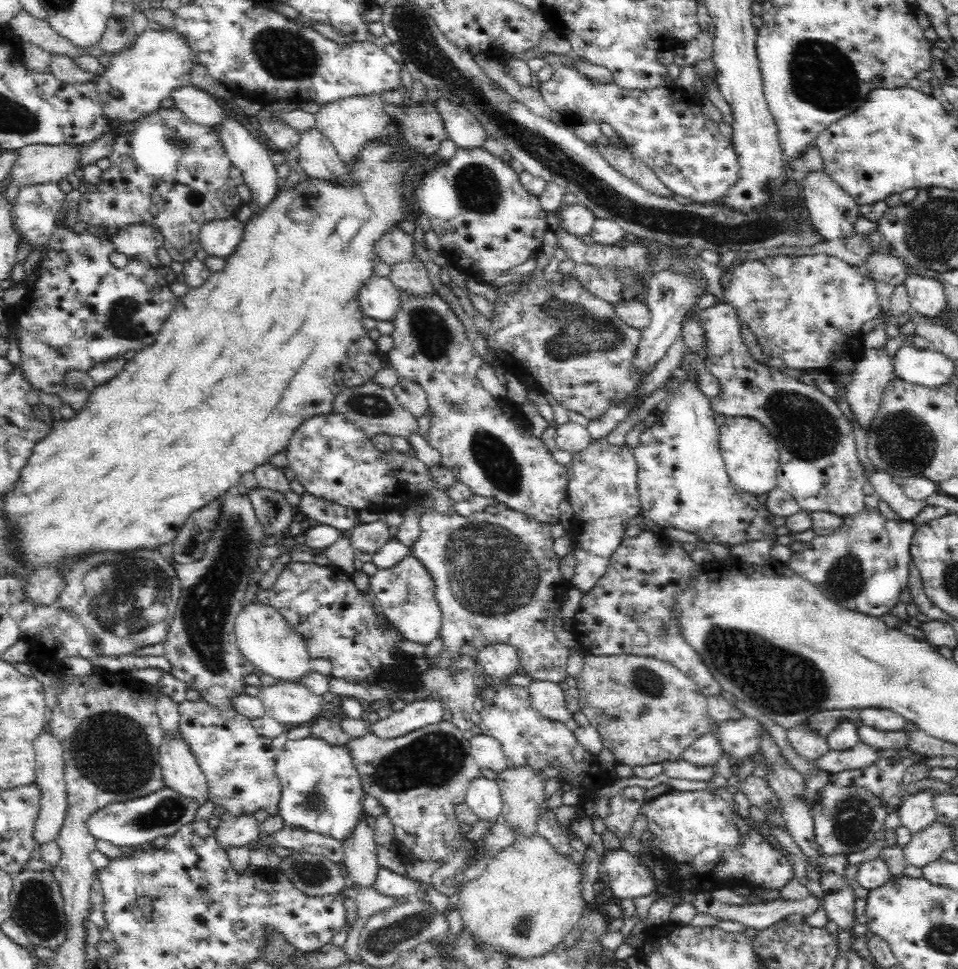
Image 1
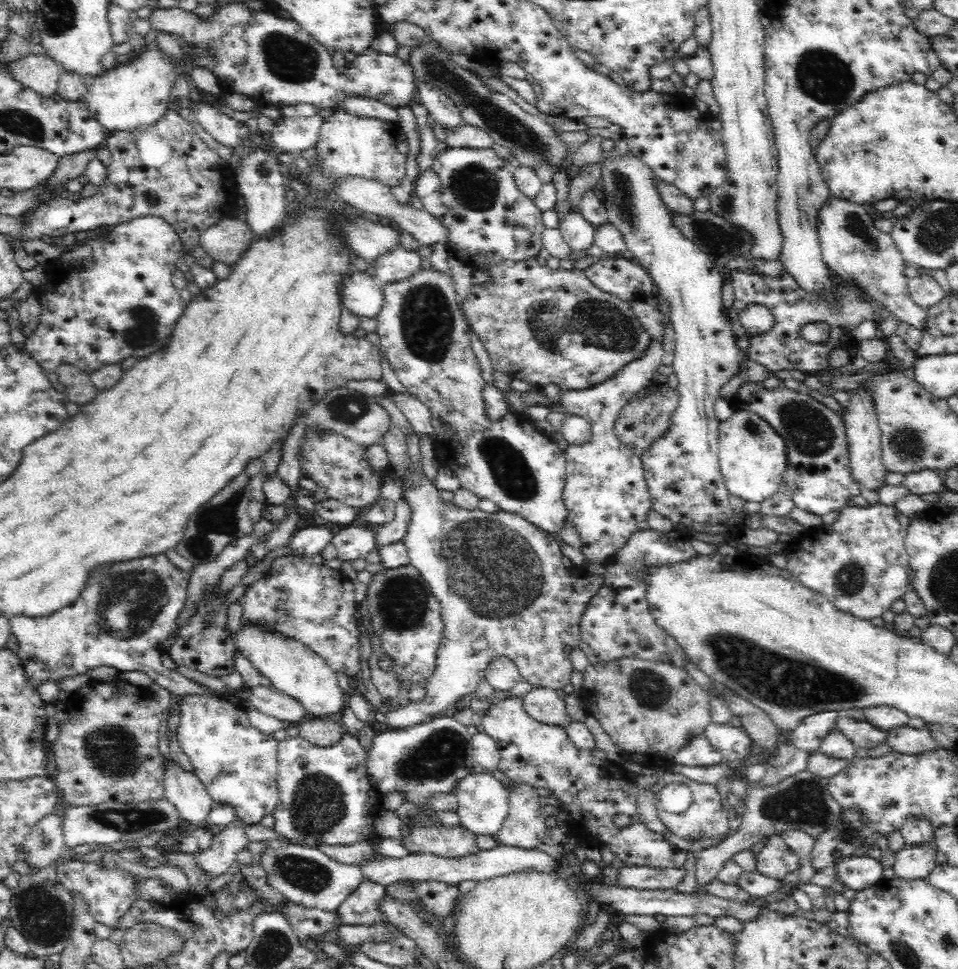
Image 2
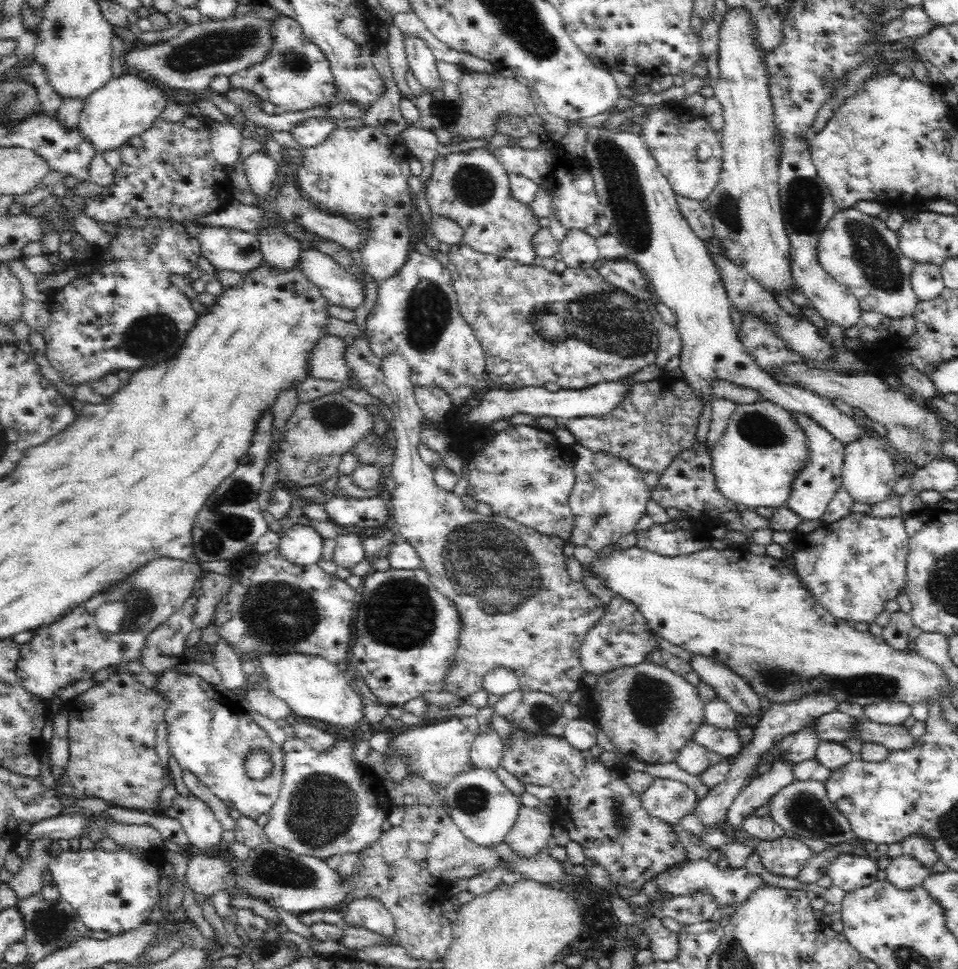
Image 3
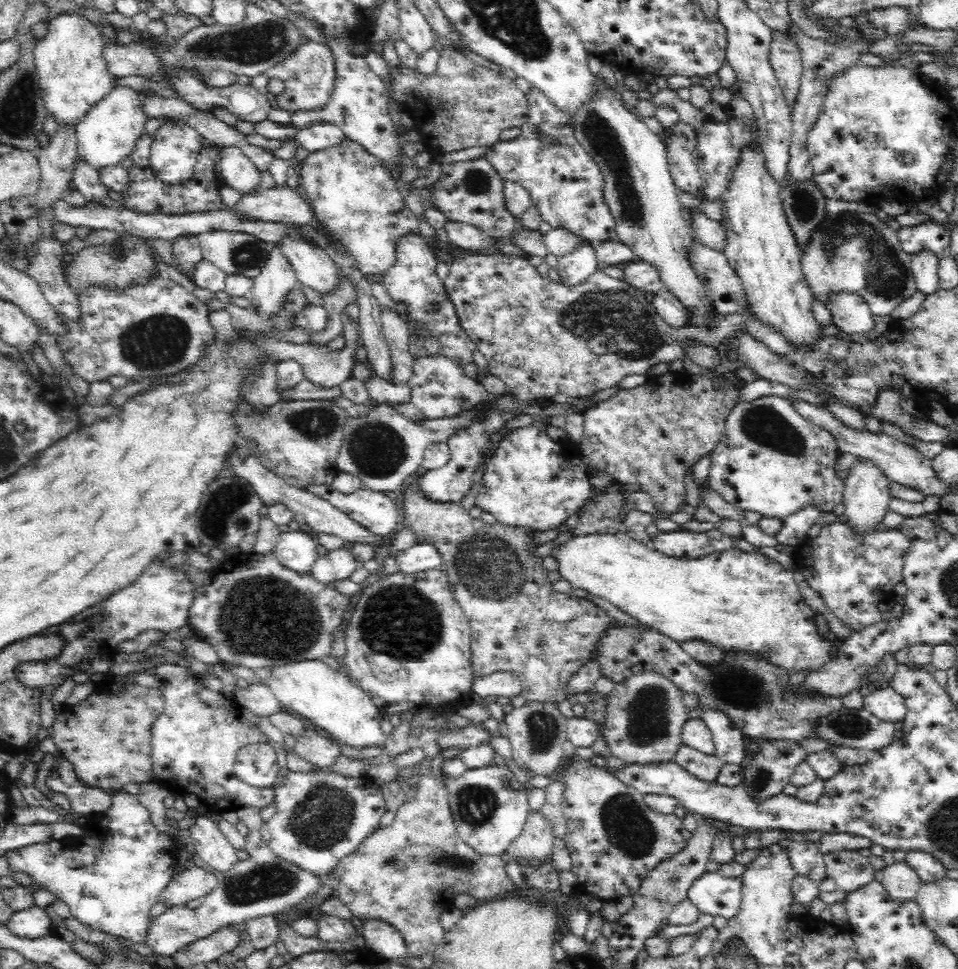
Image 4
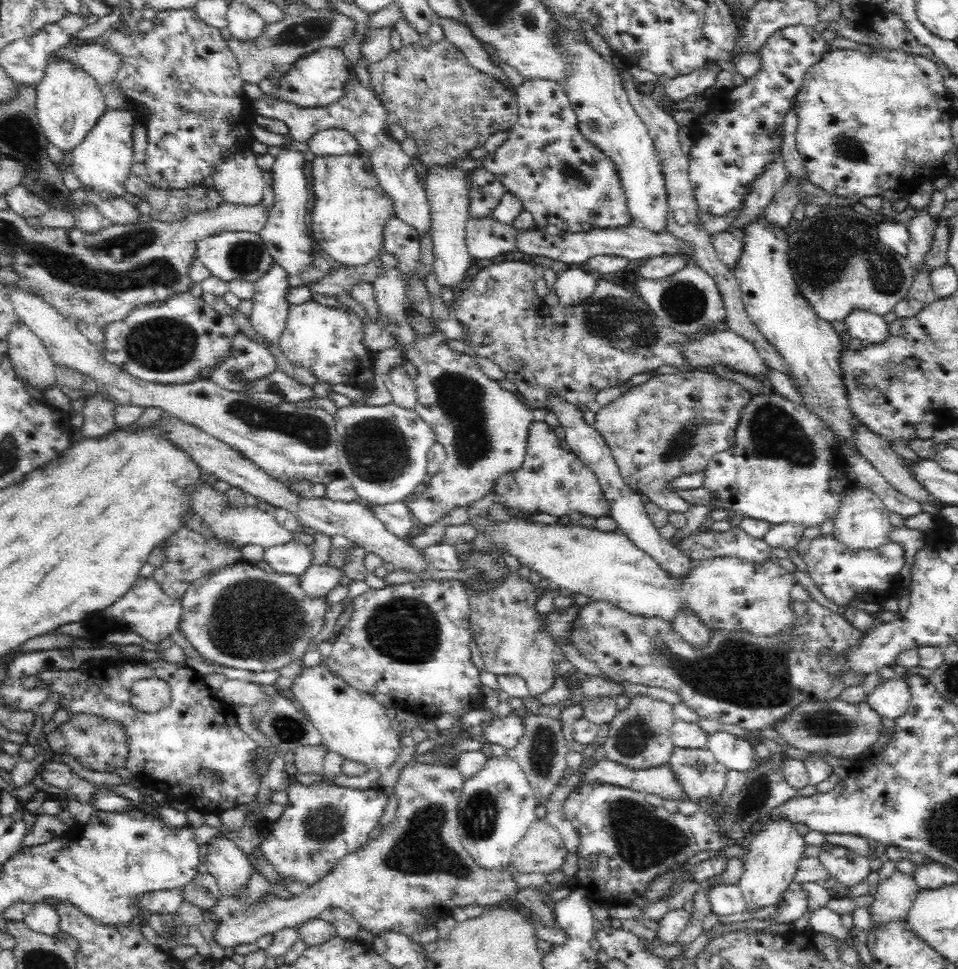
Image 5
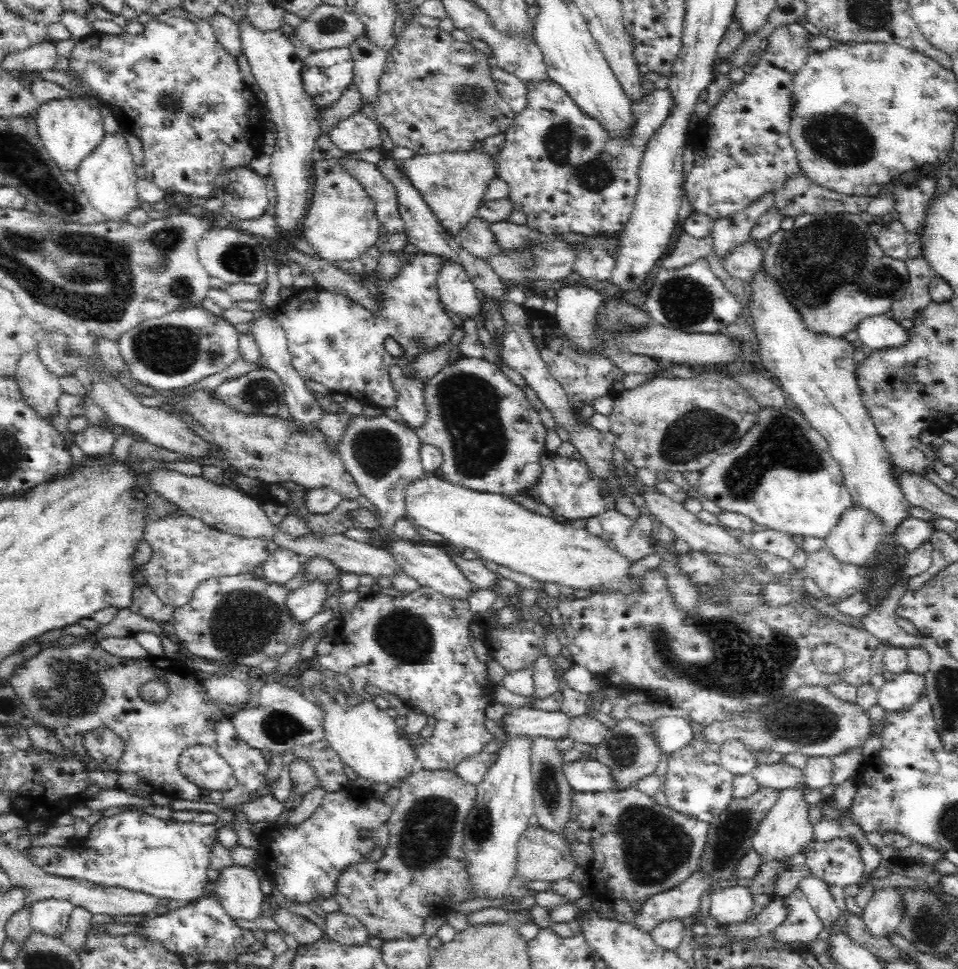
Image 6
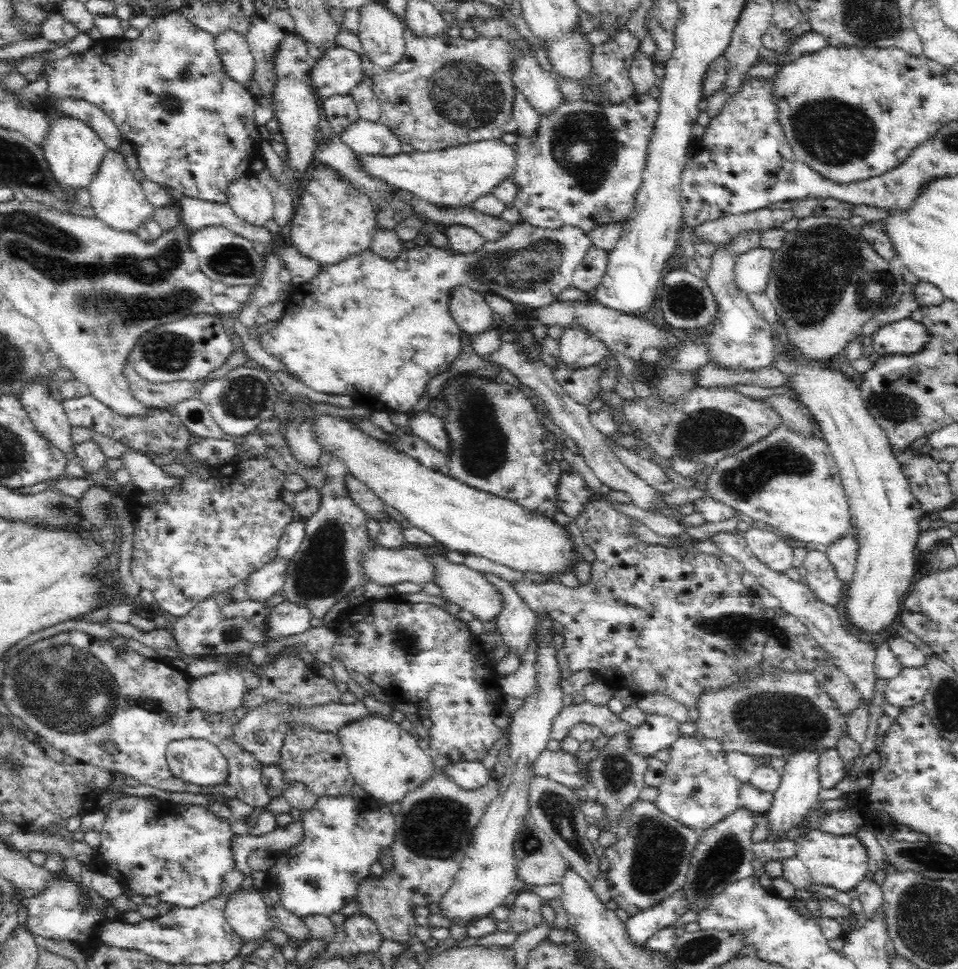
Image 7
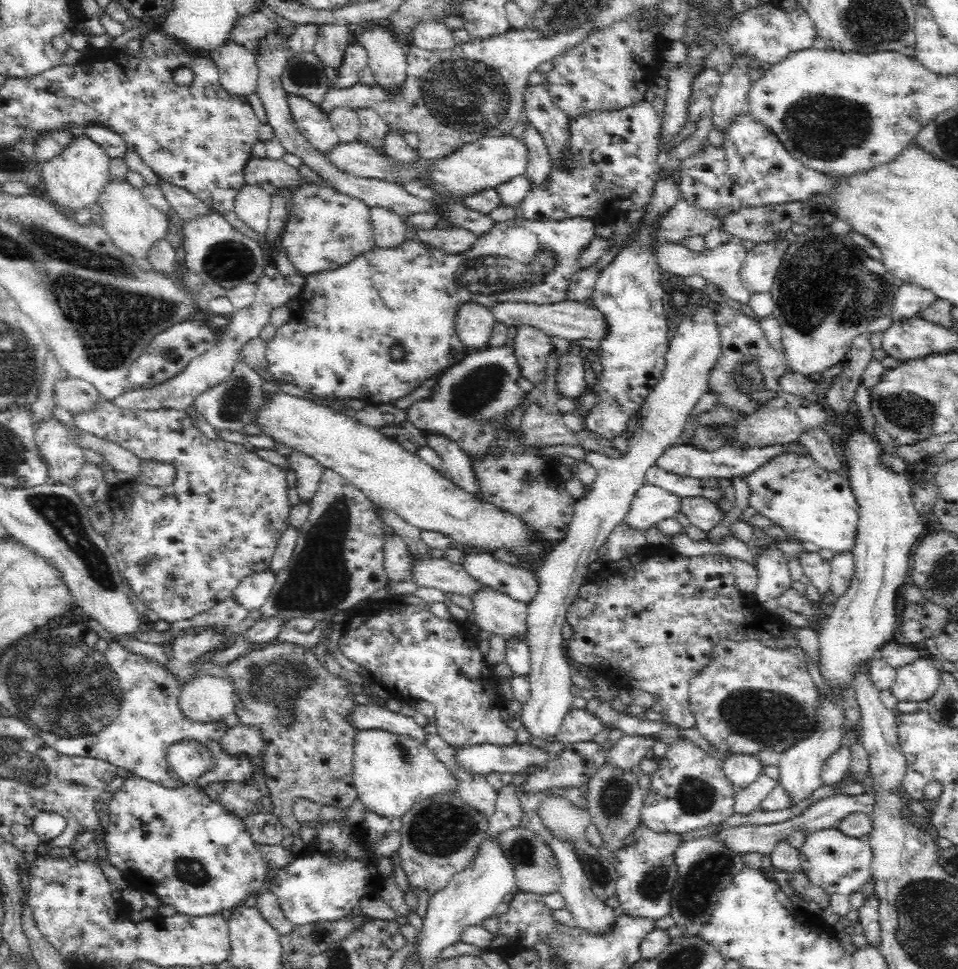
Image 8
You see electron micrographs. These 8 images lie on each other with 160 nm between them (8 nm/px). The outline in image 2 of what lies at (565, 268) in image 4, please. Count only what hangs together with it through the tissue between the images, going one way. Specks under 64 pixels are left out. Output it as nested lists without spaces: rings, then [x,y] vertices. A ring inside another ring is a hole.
[[[573,212],[566,214],[561,219],[558,229],[571,253],[588,252],[592,248],[592,244],[595,243],[596,228],[579,214]]]

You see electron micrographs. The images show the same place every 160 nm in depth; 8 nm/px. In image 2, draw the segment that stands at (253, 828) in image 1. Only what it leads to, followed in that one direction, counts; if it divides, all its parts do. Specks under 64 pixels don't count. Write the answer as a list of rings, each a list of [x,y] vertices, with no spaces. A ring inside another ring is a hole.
[[[235,819],[224,828],[215,830],[211,846],[194,854],[198,872],[213,879],[230,872],[236,854],[248,845],[241,824],[242,821]]]

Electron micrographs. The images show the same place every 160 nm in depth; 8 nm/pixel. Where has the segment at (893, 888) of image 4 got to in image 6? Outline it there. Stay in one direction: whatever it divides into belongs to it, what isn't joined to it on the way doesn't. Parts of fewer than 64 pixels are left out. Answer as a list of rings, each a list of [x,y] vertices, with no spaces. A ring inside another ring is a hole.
[[[886,887],[875,891],[872,900],[863,908],[861,920],[870,935],[882,938],[896,931],[902,920],[902,910],[898,888]]]

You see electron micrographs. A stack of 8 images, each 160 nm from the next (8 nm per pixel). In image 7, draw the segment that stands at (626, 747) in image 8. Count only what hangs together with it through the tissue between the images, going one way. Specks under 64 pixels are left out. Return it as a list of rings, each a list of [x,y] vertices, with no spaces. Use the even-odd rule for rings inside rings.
[[[645,715],[645,720],[630,732],[630,752],[647,758],[659,750],[667,749],[681,735],[679,726],[668,715]]]

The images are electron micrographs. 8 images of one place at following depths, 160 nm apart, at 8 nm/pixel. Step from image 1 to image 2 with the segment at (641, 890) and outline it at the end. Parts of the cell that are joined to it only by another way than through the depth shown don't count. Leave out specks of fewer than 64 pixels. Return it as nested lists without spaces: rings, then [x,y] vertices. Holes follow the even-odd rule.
[[[624,866],[618,875],[618,885],[637,890],[676,890],[684,884],[686,868],[653,868]]]

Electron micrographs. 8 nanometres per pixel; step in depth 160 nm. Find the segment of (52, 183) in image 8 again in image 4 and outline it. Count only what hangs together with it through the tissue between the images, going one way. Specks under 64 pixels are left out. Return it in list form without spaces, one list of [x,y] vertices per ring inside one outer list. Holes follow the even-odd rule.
[[[73,12],[50,21],[46,38],[33,50],[47,116],[59,129],[80,124],[90,109],[110,94],[113,78],[102,61],[102,48],[108,43],[100,26]]]

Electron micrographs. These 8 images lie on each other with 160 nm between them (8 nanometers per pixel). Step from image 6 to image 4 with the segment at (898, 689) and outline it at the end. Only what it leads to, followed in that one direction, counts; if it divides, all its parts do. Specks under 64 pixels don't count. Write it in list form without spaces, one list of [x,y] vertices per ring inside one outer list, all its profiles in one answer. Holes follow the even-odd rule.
[[[890,684],[864,696],[863,707],[891,723],[902,722],[907,713],[904,697]]]

